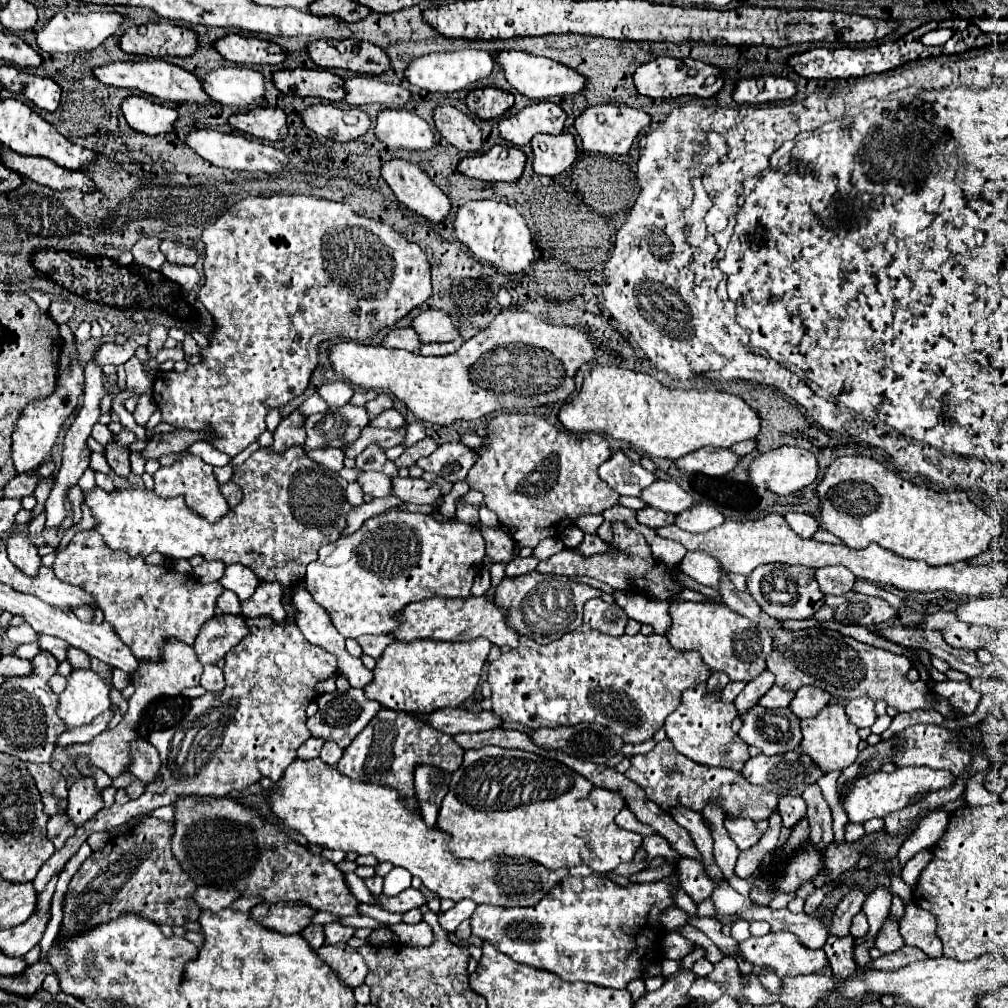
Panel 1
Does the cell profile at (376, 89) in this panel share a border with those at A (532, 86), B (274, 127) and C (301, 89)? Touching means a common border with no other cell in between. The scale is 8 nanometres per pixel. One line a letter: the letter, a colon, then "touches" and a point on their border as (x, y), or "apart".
A: apart
B: apart
C: touches (345, 89)

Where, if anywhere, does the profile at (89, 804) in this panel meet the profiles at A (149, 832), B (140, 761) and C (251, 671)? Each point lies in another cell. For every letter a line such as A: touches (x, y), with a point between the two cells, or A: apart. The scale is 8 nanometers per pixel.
A: apart
B: apart
C: touches (90, 819)

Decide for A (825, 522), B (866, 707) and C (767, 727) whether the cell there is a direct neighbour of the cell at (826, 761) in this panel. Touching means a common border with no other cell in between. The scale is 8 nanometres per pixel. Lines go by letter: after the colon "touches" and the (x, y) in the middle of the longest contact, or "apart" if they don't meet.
A: apart
B: touches (848, 717)
C: touches (801, 733)

